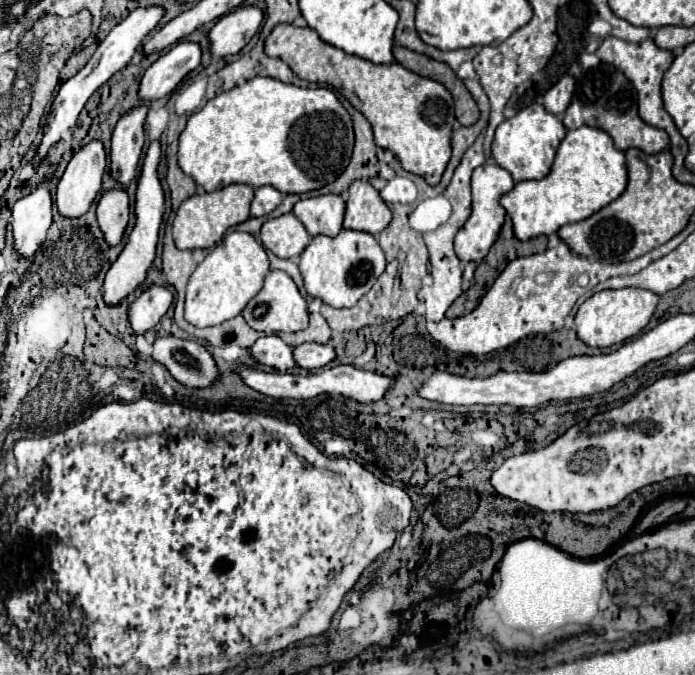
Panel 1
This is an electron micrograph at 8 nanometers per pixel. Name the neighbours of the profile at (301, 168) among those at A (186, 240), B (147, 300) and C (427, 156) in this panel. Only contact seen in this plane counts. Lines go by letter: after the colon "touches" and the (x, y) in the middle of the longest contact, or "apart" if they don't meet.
A: touches (229, 185)
B: apart
C: touches (325, 86)

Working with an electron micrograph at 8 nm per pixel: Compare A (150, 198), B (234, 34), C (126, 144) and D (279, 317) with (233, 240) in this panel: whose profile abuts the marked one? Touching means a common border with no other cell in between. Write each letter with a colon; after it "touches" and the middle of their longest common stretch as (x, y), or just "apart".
A: apart
B: apart
C: apart
D: touches (257, 293)

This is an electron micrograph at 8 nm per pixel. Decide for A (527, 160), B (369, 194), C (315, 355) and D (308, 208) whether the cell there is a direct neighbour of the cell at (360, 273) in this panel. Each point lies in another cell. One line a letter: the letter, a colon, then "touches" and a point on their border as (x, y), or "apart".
A: apart
B: touches (360, 231)
C: apart
D: touches (328, 235)

